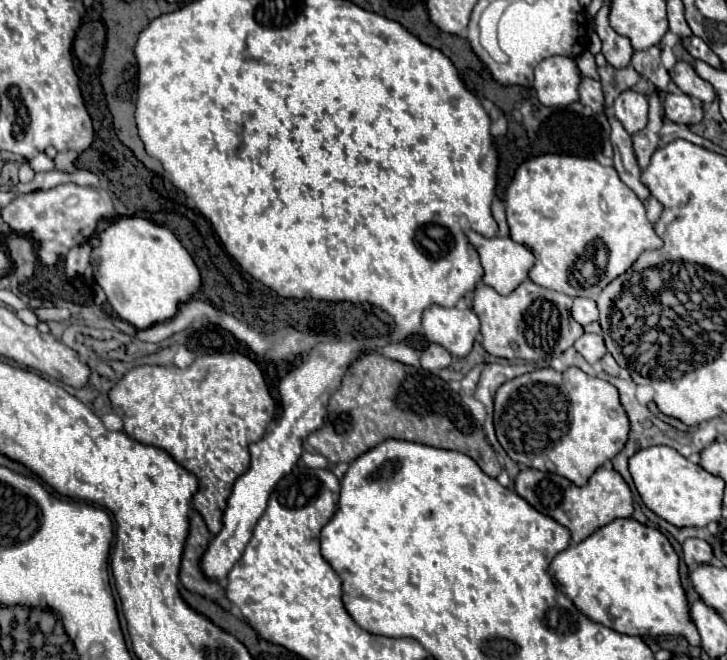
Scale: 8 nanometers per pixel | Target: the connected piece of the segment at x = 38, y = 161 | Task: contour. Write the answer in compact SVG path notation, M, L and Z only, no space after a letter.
M41 152L41 154L37 154L31 162L31 168L35 170L35 172L49 172L49 170L53 170L55 168L55 164L53 164L53 160L45 154L45 152Z

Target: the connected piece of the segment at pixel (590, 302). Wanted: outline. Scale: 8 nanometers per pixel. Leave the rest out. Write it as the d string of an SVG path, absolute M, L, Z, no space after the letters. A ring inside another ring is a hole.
M575 298L573 300L573 308L571 308L571 316L581 326L587 326L587 324L595 322L597 316L599 316L595 300L593 298Z

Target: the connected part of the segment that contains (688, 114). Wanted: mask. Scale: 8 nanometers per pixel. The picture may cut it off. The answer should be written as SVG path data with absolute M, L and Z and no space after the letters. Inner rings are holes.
M683 92L667 94L663 100L665 116L675 124L697 124L703 118L703 108L699 100L689 98Z

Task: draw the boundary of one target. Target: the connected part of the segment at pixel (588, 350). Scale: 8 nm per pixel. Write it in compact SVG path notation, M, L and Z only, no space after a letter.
M583 334L577 342L575 342L575 350L589 362L595 364L605 356L605 344L603 338L599 334Z

